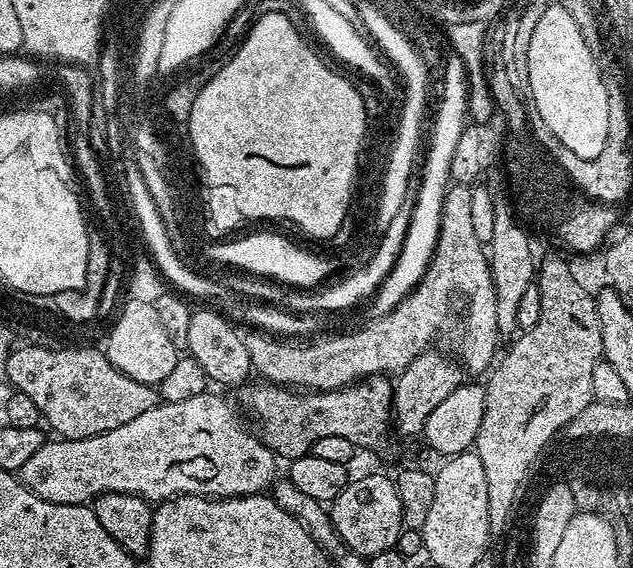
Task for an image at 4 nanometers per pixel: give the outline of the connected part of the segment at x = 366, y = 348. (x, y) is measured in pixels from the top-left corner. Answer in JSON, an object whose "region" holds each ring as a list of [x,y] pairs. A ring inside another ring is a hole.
{"region":[[[452,183],[448,187],[441,206],[441,226],[433,258],[425,270],[425,274],[417,282],[417,286],[404,298],[392,312],[384,316],[376,316],[364,328],[356,332],[343,332],[340,336],[319,336],[316,340],[308,338],[284,338],[264,330],[251,330],[242,333],[245,350],[249,354],[249,362],[256,373],[260,372],[266,381],[280,386],[294,386],[299,390],[334,390],[346,388],[362,381],[364,378],[380,374],[398,374],[402,372],[413,358],[428,349],[431,339],[442,332],[455,332],[459,328],[459,312],[455,307],[459,304],[459,296],[463,296],[463,356],[461,364],[468,373],[486,373],[496,359],[495,347],[501,343],[497,330],[497,302],[493,290],[491,266],[485,244],[478,240],[472,223],[472,189],[465,184]]]}

